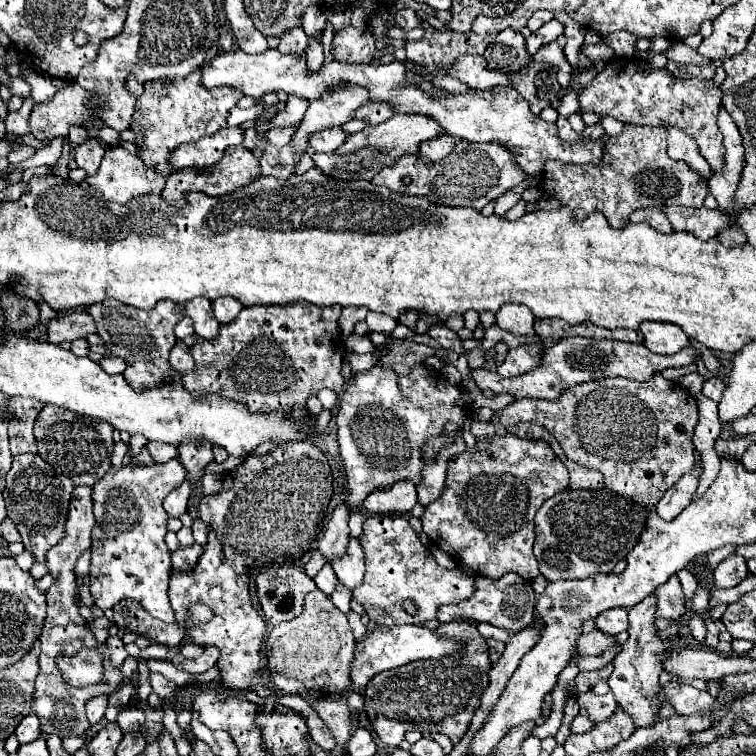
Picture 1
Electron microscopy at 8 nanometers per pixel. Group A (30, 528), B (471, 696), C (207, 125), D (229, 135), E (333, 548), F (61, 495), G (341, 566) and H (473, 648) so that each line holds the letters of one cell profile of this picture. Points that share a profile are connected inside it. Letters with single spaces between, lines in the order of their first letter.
A F
B H
C
D
E
G

